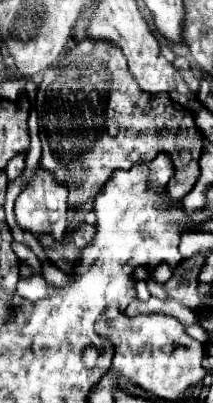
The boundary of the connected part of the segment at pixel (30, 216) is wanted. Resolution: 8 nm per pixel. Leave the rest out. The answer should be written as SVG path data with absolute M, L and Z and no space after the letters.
M40 167L34 169L34 177L26 181L26 187L16 199L16 221L24 229L28 229L32 235L42 235L50 233L58 241L64 239L68 231L68 215L70 215L70 205L68 205L68 187L66 183L56 181L56 177L50 171L44 171Z

